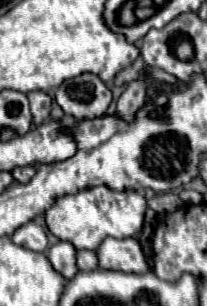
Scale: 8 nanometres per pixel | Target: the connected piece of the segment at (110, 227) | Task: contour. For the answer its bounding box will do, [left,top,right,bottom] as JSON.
[46,185,146,249]

